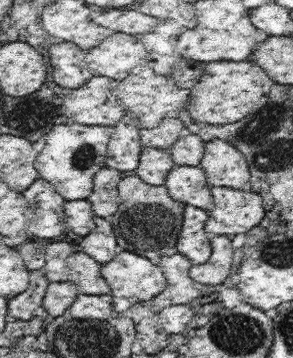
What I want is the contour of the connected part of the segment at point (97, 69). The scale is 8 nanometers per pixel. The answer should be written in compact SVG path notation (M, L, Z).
M113 33L104 38L98 47L85 51L84 61L88 68L98 76L104 76L118 82L124 80L132 72L132 68L142 66L149 58L142 42L130 34Z

